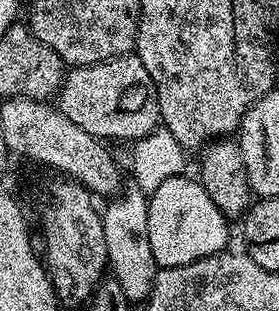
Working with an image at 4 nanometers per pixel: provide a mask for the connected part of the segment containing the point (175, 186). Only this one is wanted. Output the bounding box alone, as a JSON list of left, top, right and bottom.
[147,175,228,269]

